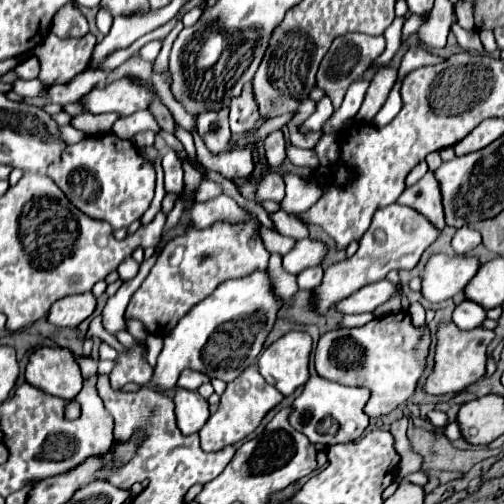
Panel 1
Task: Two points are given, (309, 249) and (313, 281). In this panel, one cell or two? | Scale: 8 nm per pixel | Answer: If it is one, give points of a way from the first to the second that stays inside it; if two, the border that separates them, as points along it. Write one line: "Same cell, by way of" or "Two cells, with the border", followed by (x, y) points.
Two cells, with the border (297, 276), (299, 275), (299, 273), (301, 273), (301, 271), (304, 271), (309, 267), (320, 266)

